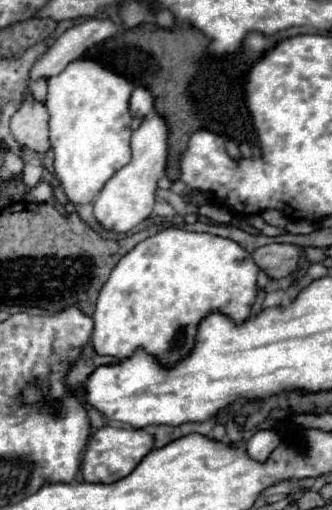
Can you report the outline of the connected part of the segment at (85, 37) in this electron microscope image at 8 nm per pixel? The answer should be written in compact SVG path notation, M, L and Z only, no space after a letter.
M89 19L81 25L67 29L55 45L37 59L31 69L31 77L51 77L61 73L71 61L79 59L89 47L95 47L101 41L107 41L117 33L117 25L109 19Z

